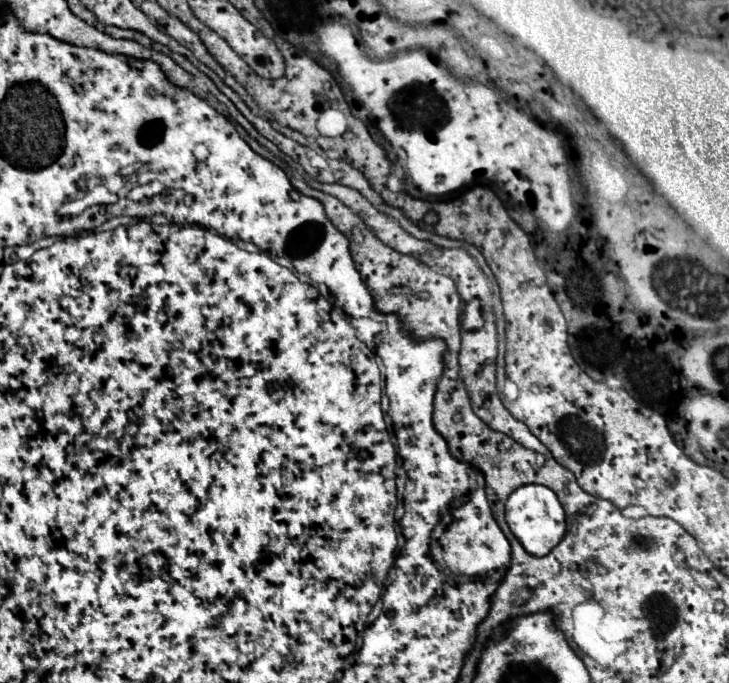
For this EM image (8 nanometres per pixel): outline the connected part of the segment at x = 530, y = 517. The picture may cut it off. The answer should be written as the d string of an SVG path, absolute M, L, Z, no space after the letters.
M522 485L518 487L506 503L506 519L510 531L520 539L522 547L536 557L548 555L564 537L566 533L566 519L564 509L556 497L556 493L544 485Z

